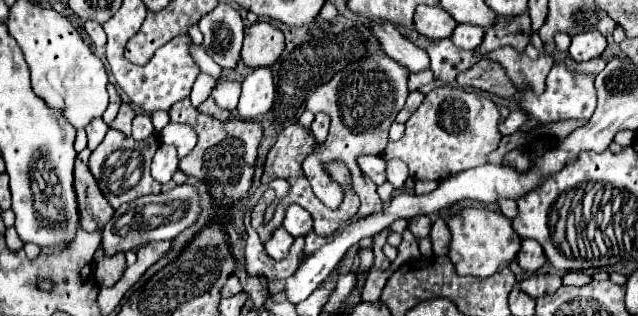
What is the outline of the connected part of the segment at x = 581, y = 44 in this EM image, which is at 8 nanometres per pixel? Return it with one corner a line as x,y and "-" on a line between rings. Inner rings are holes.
586,32
586,34
576,34
572,38
572,44
568,48
568,54
576,60
576,62
584,62
584,60
592,60
596,56
600,56
606,48
606,38
600,32

